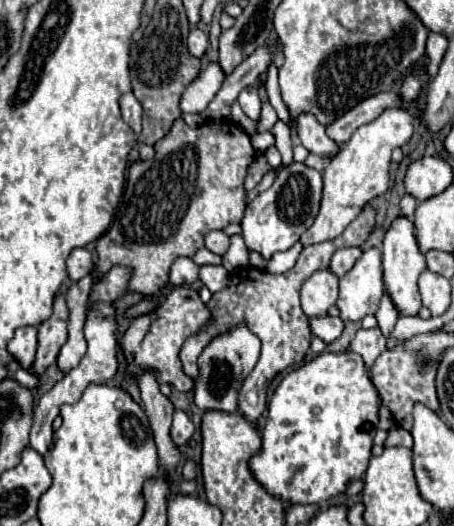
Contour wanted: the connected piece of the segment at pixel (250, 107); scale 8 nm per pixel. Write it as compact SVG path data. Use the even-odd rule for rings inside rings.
M248 87L248 89L242 89L240 91L240 97L238 97L238 101L240 101L240 107L242 107L242 111L250 117L250 119L258 119L258 115L260 115L260 99L258 99L258 89L256 87Z

